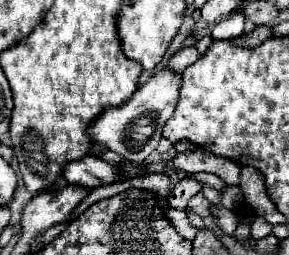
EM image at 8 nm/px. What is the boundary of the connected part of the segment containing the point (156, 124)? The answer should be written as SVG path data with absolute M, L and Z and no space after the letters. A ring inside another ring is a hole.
M159 71L155 73L145 85L137 87L137 91L119 107L107 107L89 127L87 127L87 137L97 143L107 147L109 151L119 153L127 161L143 163L159 145L161 131L165 121L171 117L177 99L179 99L179 85L181 85L181 75L169 73L169 71Z

